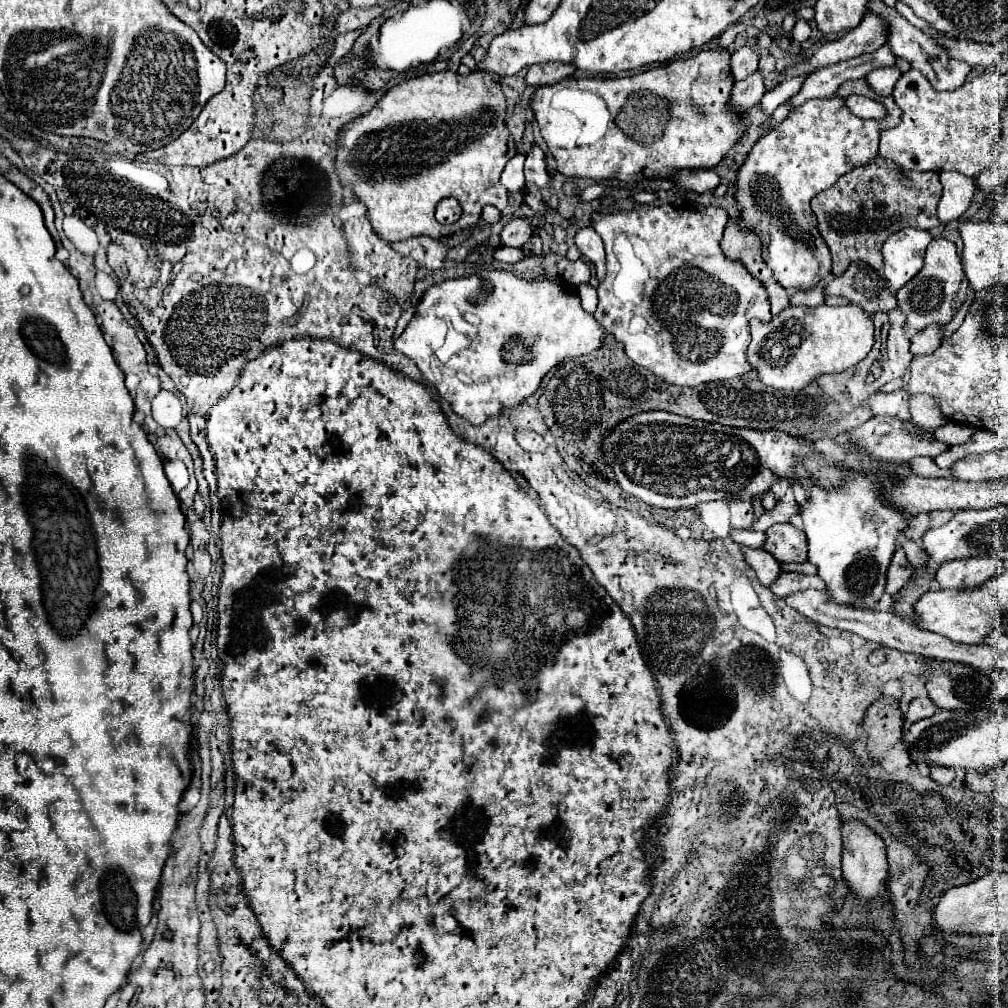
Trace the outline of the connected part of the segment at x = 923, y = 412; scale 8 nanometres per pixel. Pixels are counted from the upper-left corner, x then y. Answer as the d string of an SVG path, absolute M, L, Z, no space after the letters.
M926 396L910 398L910 414L912 414L912 424L916 424L916 426L946 424L946 418L942 418L942 414L938 414L938 406L934 406L934 400L926 398Z

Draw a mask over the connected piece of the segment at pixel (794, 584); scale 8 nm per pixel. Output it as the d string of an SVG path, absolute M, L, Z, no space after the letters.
M782 572L770 586L770 592L776 596L786 596L798 590L806 590L806 588L818 588L824 590L822 580L818 576L808 576L808 574L790 574L790 572Z

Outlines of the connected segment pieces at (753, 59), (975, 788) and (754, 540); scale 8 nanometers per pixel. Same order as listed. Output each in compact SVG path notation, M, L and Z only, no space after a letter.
M744 46L732 54L732 74L736 80L744 80L746 76L754 74L758 68L758 54L752 46Z
M988 772L986 774L966 774L964 782L972 792L992 794L996 790L996 784L994 784L994 780L992 780L992 776Z
M730 530L728 534L734 542L750 546L750 548L760 548L764 546L764 534L762 532L754 532L754 530Z

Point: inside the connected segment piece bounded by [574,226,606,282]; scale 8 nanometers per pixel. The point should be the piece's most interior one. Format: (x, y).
(590, 245)

